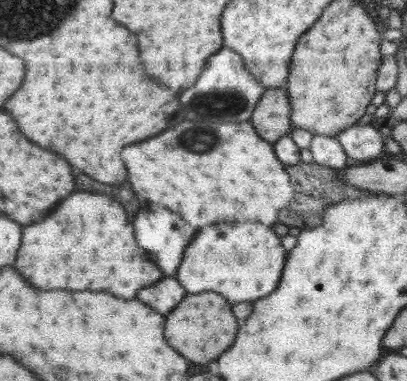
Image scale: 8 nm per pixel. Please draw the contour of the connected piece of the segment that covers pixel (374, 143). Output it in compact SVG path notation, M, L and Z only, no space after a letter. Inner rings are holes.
M368 119L344 129L335 139L342 144L348 157L358 161L375 161L386 152L387 132L379 131L368 123Z

